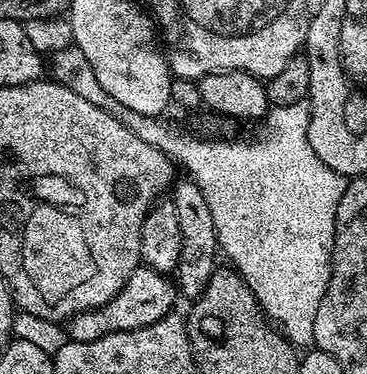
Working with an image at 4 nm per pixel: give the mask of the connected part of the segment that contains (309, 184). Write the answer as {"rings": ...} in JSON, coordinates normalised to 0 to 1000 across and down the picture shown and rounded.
{"rings":[[[202,115],[155,142],[139,144],[139,214],[163,227],[191,233],[202,254],[223,254],[223,265],[256,275],[256,286],[278,286],[322,329],[332,329],[376,372],[398,372],[398,382],[431,390],[458,412],[504,465],[531,484],[580,575],[583,607],[597,644],[597,663],[624,687],[629,717],[665,738],[665,754],[698,794],[698,807],[719,829],[722,850],[749,864],[777,901],[809,928],[839,928],[853,920],[856,842],[866,842],[866,810],[877,810],[877,789],[888,789],[888,767],[905,733],[905,663],[910,660],[910,586],[921,564],[921,543],[943,511],[948,484],[929,463],[913,463],[866,414],[856,414],[856,393],[845,393],[845,318],[850,289],[837,267],[787,281],[744,281],[730,294],[725,332],[730,358],[700,377],[564,377],[556,366],[531,366],[523,356],[466,356],[420,313],[401,313],[376,297],[354,297],[322,275],[267,222],[267,201],[234,147]]]}

